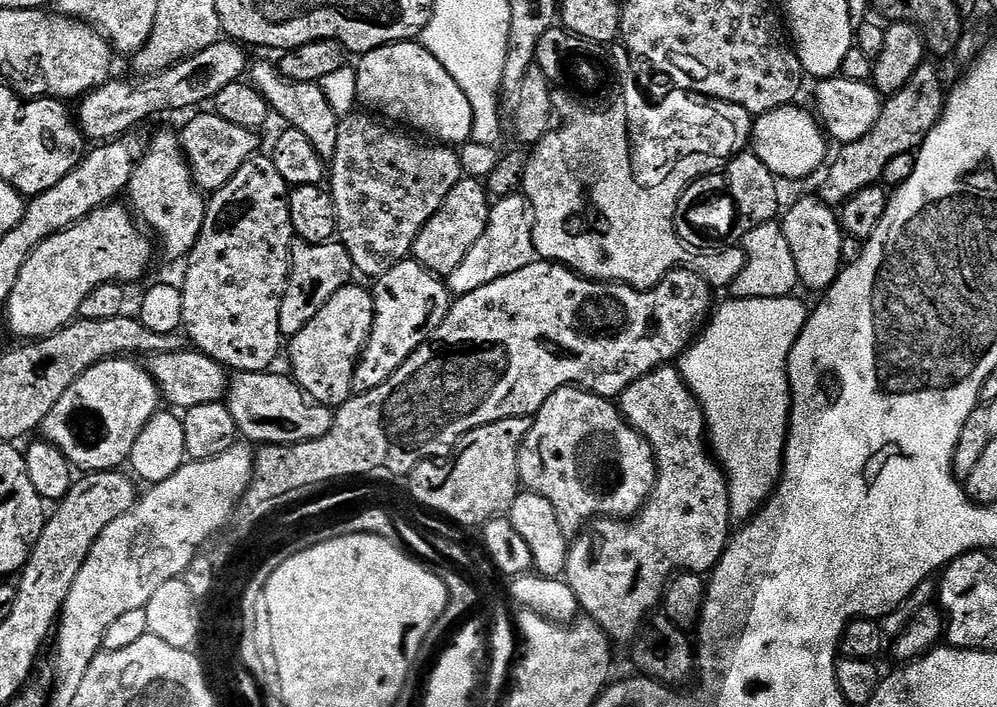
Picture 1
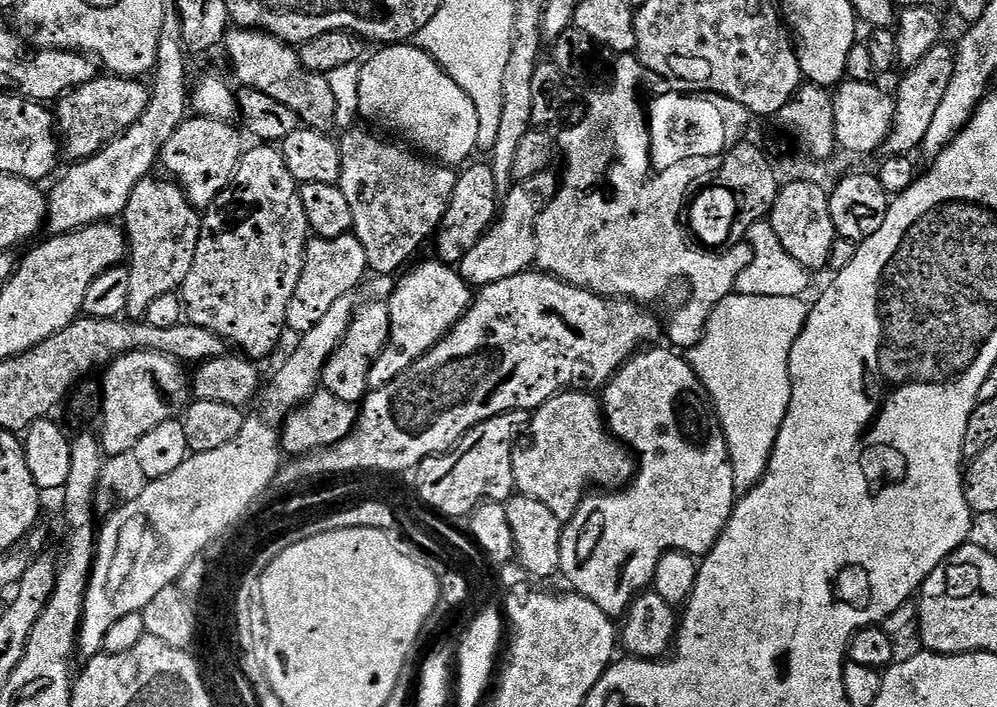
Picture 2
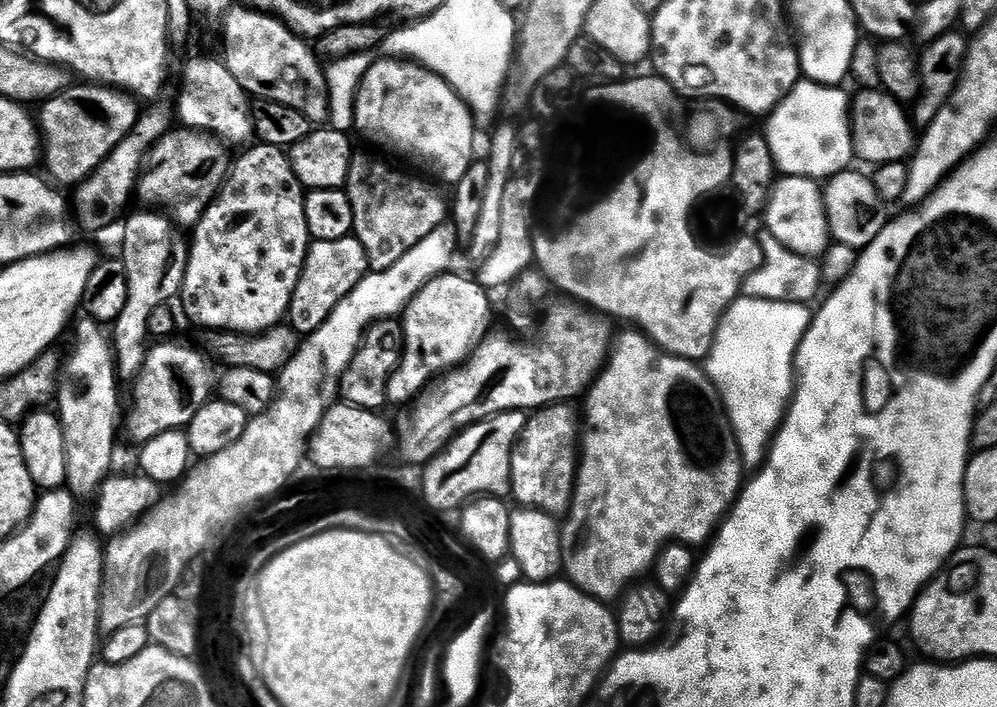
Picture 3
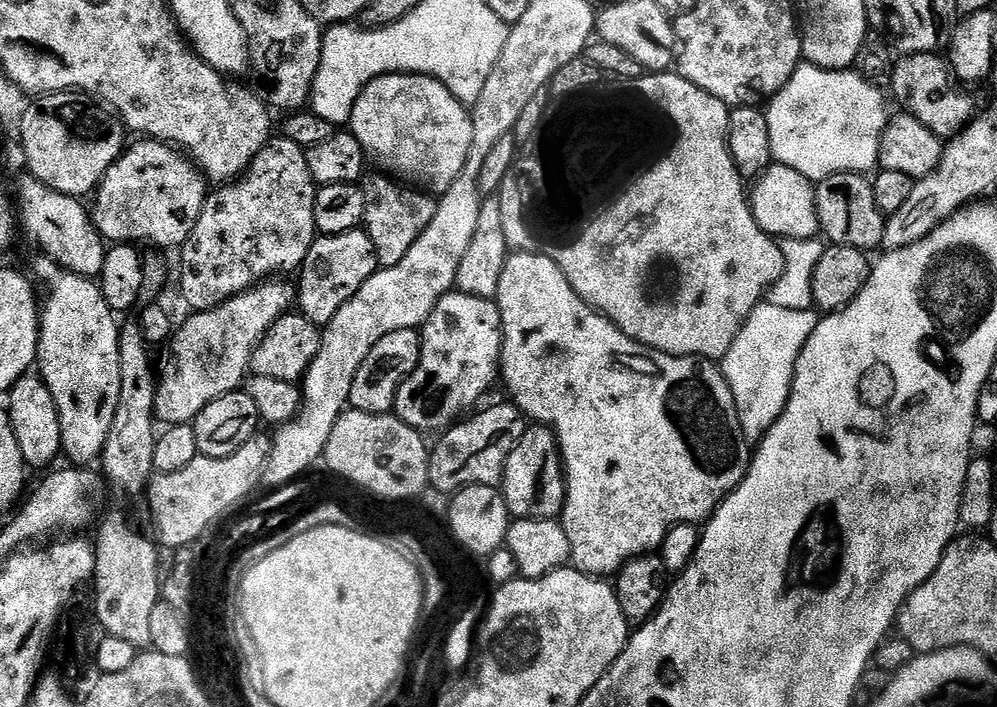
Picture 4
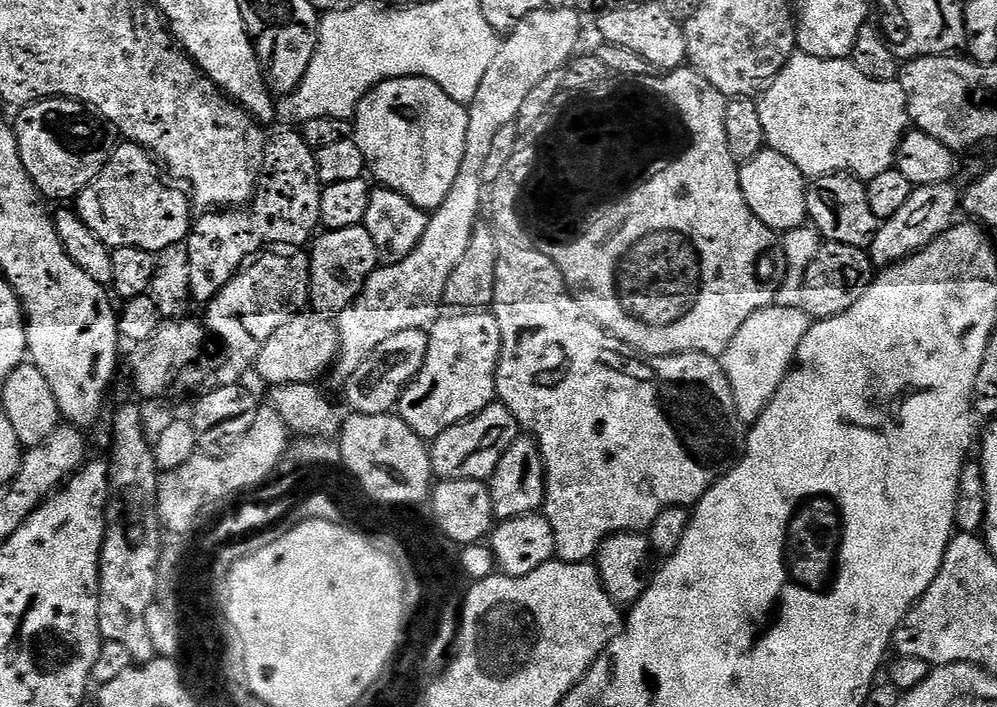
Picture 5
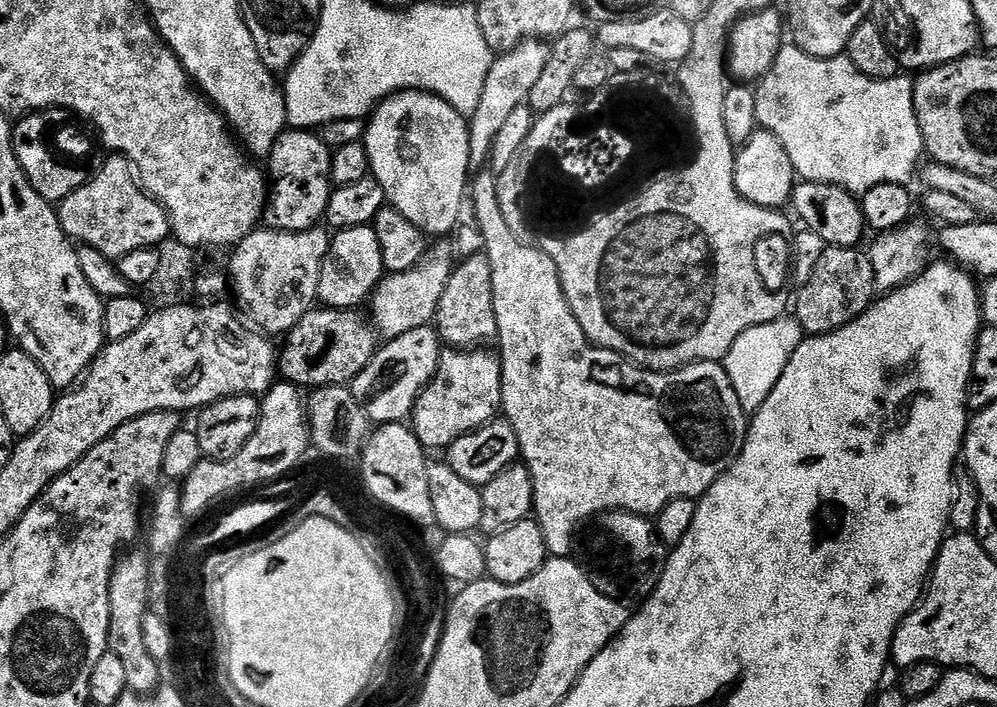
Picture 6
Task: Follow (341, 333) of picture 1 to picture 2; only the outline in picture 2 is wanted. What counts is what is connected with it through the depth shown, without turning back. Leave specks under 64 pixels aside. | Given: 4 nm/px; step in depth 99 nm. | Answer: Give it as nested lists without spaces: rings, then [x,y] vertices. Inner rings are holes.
[[[383,299],[372,300],[355,309],[352,314],[352,321],[344,331],[344,337],[340,340],[324,367],[324,373],[320,375],[320,384],[323,391],[334,394],[334,398],[342,398],[342,402],[353,406],[359,405],[370,389],[368,378],[372,363],[376,361],[385,345],[388,344],[390,334],[390,318],[388,305]]]

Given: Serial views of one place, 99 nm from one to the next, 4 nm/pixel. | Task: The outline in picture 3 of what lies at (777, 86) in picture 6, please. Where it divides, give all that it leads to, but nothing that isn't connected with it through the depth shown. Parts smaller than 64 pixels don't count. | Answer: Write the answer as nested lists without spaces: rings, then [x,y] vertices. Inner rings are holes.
[[[804,78],[792,87],[788,97],[771,112],[766,120],[766,135],[777,173],[827,182],[831,176],[847,172],[853,167],[853,116],[850,96],[844,90],[840,86],[815,84]]]

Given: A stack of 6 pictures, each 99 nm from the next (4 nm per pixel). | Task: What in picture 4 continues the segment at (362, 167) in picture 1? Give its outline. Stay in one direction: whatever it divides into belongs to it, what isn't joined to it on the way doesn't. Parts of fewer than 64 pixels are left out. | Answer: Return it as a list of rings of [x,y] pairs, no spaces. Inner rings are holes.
[[[379,175],[370,177],[368,181],[365,179],[362,184],[362,228],[367,232],[370,242],[374,242],[379,267],[389,268],[402,262],[410,246],[414,246],[426,226],[430,226],[437,201],[431,195],[401,186],[387,175]]]

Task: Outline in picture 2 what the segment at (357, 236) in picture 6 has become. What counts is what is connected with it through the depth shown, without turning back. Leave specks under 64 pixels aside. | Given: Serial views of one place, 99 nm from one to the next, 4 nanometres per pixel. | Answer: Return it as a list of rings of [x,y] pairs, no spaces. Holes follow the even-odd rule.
[[[349,234],[329,240],[309,239],[304,249],[304,265],[298,286],[294,286],[294,294],[290,294],[290,306],[286,306],[287,331],[303,334],[318,326],[318,322],[326,318],[330,306],[334,306],[338,298],[355,293],[364,272],[368,271],[364,251],[355,236]]]

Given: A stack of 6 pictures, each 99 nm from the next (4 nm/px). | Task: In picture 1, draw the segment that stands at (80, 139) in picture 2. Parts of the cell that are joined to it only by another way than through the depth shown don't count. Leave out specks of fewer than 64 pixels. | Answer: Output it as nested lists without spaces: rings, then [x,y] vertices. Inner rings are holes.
[[[221,38],[215,44],[206,46],[198,54],[180,60],[157,76],[137,79],[137,84],[128,80],[113,78],[100,88],[87,93],[79,101],[78,127],[92,142],[111,142],[136,130],[143,120],[156,116],[159,112],[180,112],[192,108],[203,100],[211,101],[226,86],[237,83],[240,76],[249,69],[250,59],[239,43]]]

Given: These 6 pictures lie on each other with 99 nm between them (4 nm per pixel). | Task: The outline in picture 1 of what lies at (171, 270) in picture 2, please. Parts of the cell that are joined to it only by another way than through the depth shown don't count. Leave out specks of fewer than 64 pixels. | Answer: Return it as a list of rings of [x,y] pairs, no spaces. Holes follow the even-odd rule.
[[[175,131],[160,132],[149,144],[147,141],[140,162],[128,183],[127,196],[131,211],[152,227],[151,235],[158,244],[160,239],[165,254],[172,260],[178,259],[179,256],[180,259],[187,257],[202,234],[208,206],[205,193],[197,188],[192,178],[192,167],[188,165],[184,146]]]

